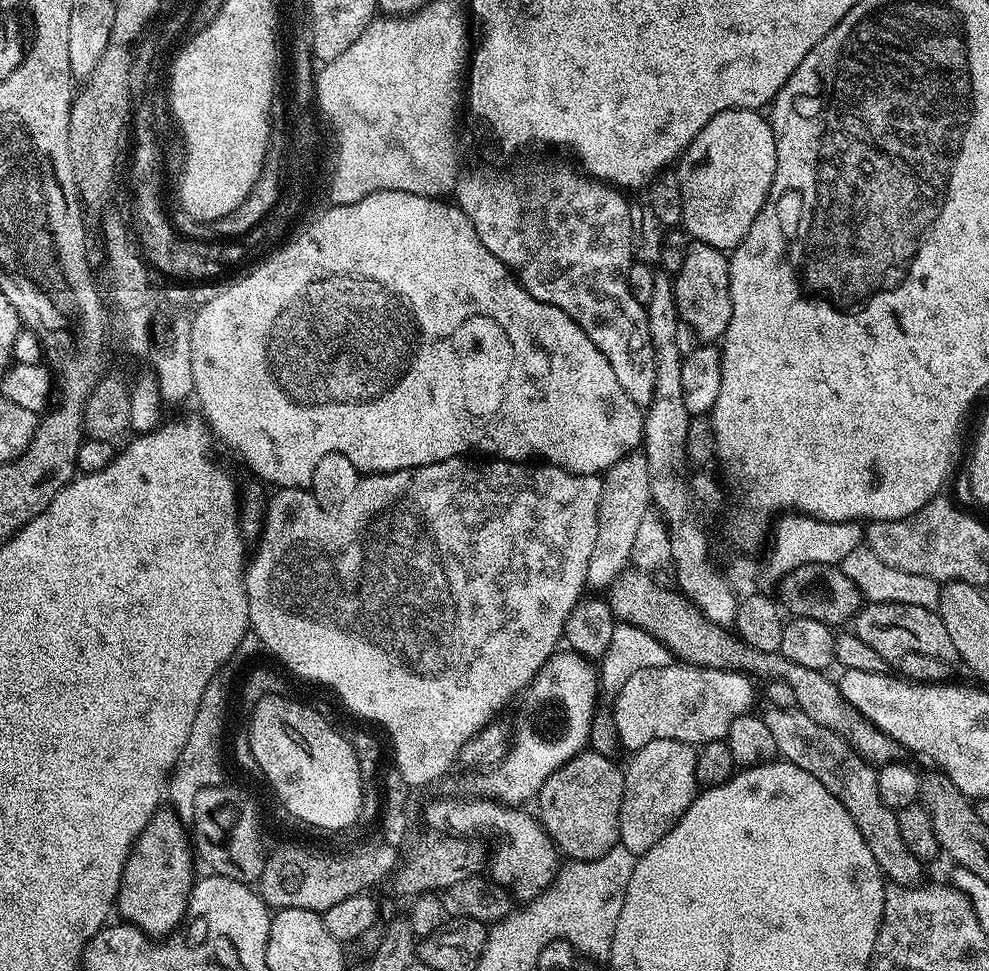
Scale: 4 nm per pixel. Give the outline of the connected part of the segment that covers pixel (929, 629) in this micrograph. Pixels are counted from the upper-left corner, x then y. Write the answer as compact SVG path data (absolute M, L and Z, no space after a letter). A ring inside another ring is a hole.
M898 602L865 603L850 624L866 646L871 646L888 663L889 669L912 682L944 682L961 667L958 650L942 626L939 611Z

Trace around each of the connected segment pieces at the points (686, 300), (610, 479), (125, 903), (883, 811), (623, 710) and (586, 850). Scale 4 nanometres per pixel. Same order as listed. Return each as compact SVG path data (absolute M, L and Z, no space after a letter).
M692 242L685 250L685 261L674 274L676 309L687 331L689 328L697 336L697 341L723 341L724 331L730 326L732 303L728 262L729 257L721 249Z
M643 451L628 453L603 473L602 498L598 506L598 538L594 538L594 550L590 550L590 562L586 570L589 589L607 589L629 567L638 526L651 504L650 470Z
M158 810L150 818L150 822L142 830L142 834L132 843L132 852L124 864L122 878L117 888L115 911L120 912L119 919L130 923L153 938L163 938L170 932L175 932L188 911L188 896L192 892L194 875L192 876L192 860L194 848L190 843L190 832L185 821L176 815L175 811Z
M765 707L762 715L766 726L770 726L770 734L774 734L774 746L777 753L789 764L806 770L806 774L814 774L842 806L854 818L854 826L866 838L866 846L870 846L870 854L878 862L880 871L892 884L917 885L921 883L920 868L922 862L910 854L906 842L902 842L902 834L898 830L896 812L886 802L882 802L882 794L878 794L877 769L862 759L843 736L834 734L834 730L826 730L814 722L799 708Z
M673 662L665 668L641 670L627 679L620 693L614 696L616 705L610 708L616 727L619 747L628 748L629 753L637 752L646 742L658 738L670 738L693 746L724 740L734 718L749 715L752 708L752 684L743 671L731 668L703 668L697 664Z
M585 750L579 752L574 758L570 758L570 762L564 763L554 772L550 774L546 782L542 784L542 788L539 790L539 794L534 802L536 809L537 817L540 823L543 825L545 830L547 830L549 836L552 838L555 847L564 855L568 856L567 859L578 860L578 861L594 861L600 857L604 857L612 848L617 847L620 839L620 808L622 794L624 793L625 782L624 782L624 771L621 768L621 765L617 765L616 760L611 756L603 756L600 753L593 752L591 750Z

